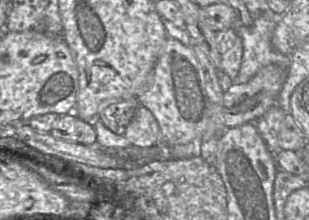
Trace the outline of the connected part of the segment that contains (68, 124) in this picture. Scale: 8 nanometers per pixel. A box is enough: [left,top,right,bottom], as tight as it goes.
[50,114,96,145]

